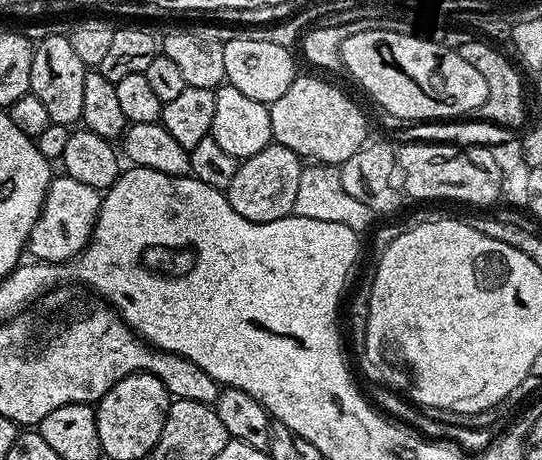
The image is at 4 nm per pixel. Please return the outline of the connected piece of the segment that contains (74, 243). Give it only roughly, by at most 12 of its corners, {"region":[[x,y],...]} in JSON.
{"region":[[57,174],[27,254],[64,265],[92,240],[101,192]]}

